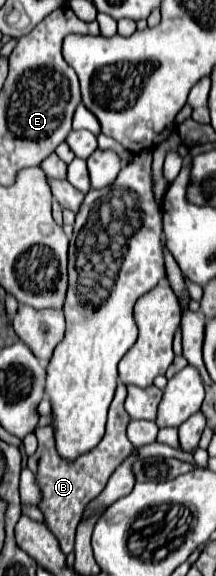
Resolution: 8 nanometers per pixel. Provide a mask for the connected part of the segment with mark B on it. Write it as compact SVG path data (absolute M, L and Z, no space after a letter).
M119 383L117 391L115 391L115 399L109 407L109 419L107 419L107 431L105 431L105 437L101 439L101 443L81 455L77 461L65 465L59 457L57 457L57 451L53 449L53 427L47 425L47 427L41 427L35 431L37 435L37 441L39 441L39 447L37 451L27 459L27 467L33 471L35 475L35 483L39 485L41 489L41 501L39 501L39 509L45 517L45 525L51 529L51 533L55 535L59 545L61 545L61 551L65 555L69 555L73 551L73 541L75 541L75 529L81 521L81 513L85 509L85 505L97 497L97 493L105 487L105 483L109 481L109 477L113 475L113 471L127 459L131 457L133 453L137 453L137 447L131 445L131 441L125 437L125 425L129 423L129 415L125 413L123 409L123 401L125 401L125 385Z

